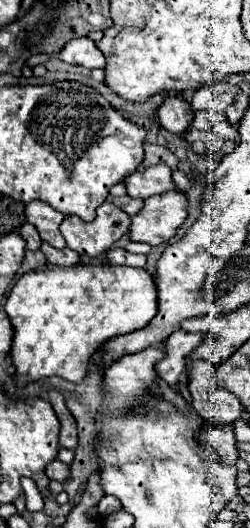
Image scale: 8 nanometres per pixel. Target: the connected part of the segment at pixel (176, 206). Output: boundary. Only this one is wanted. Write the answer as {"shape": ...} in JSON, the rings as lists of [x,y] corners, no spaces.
{"shape":[[[182,191],[148,197],[140,213],[132,217],[130,241],[160,245],[170,241],[188,217],[188,199]]]}

